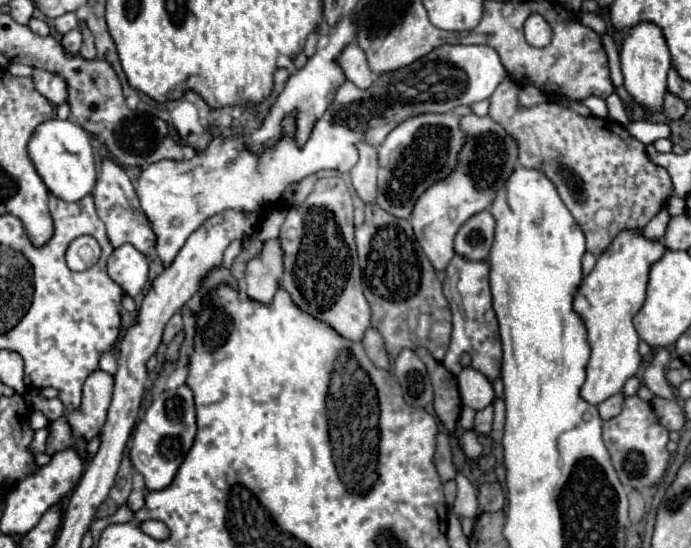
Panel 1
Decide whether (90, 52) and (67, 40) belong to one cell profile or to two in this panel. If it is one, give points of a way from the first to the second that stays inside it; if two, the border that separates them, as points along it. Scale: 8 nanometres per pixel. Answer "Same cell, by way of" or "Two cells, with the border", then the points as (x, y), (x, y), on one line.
Two cells, with the border (79, 29), (83, 38), (79, 54)

